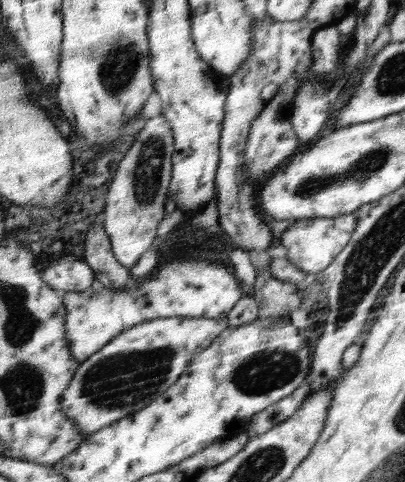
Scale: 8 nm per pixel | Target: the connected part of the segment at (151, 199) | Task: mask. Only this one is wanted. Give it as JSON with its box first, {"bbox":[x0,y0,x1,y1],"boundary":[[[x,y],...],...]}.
{"bbox":[104,115,175,267],"boundary":[[[159,115],[142,123],[142,130],[135,134],[132,146],[113,176],[109,213],[104,222],[105,233],[109,236],[116,262],[125,267],[131,267],[138,258],[142,258],[142,254],[156,240],[156,228],[166,216],[164,196],[166,188],[169,188],[170,170],[173,170],[170,158],[174,158],[172,152],[175,152],[172,130],[168,128],[166,119],[164,115]]]}

